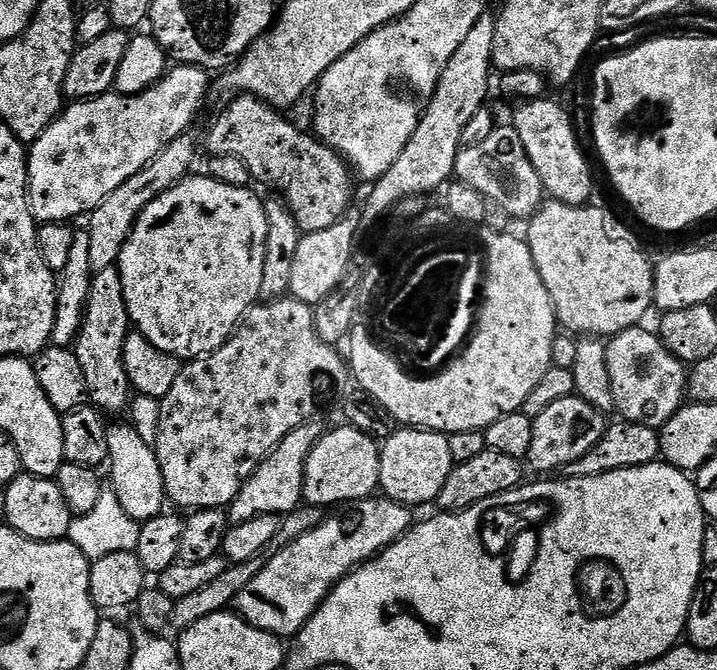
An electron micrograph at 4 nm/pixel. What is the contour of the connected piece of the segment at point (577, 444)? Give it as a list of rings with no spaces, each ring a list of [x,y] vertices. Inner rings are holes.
[[[574,395],[570,398],[562,398],[562,402],[554,402],[538,414],[538,418],[532,421],[534,426],[534,439],[530,442],[530,454],[526,458],[529,469],[540,474],[556,474],[559,470],[567,469],[569,464],[578,462],[586,450],[594,450],[598,438],[602,438],[606,427],[606,420],[595,408],[591,408],[581,396]]]

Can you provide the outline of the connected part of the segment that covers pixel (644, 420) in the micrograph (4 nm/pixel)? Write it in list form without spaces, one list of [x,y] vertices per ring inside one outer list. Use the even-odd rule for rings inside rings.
[[[644,326],[627,328],[617,336],[611,337],[606,344],[606,370],[610,370],[610,386],[614,390],[615,411],[621,412],[629,424],[641,424],[660,429],[667,420],[685,403],[688,390],[689,369],[660,341],[655,331],[647,332]]]

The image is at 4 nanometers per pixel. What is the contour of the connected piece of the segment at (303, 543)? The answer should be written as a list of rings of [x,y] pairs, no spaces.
[[[387,498],[376,499],[355,501],[354,506],[341,511],[344,512],[341,516],[329,515],[314,530],[302,534],[302,538],[271,553],[254,582],[238,594],[235,611],[255,628],[281,638],[297,636],[342,577],[385,552],[412,527],[413,509],[409,505]]]

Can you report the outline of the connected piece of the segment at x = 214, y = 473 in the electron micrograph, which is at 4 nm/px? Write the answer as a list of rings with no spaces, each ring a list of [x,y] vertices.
[[[281,298],[267,302],[257,302],[249,308],[248,313],[240,321],[240,327],[232,333],[230,339],[218,350],[214,350],[208,356],[198,356],[194,360],[187,361],[181,367],[178,378],[174,378],[174,386],[170,386],[170,394],[166,394],[160,401],[160,417],[158,418],[158,434],[156,435],[155,449],[158,458],[158,466],[162,472],[164,483],[164,494],[169,505],[177,504],[180,508],[187,510],[199,510],[201,508],[227,509],[238,498],[242,486],[258,470],[258,466],[268,455],[273,452],[298,426],[309,423],[316,412],[316,403],[320,396],[332,392],[335,388],[343,386],[350,380],[350,368],[342,357],[336,353],[337,349],[331,344],[322,342],[322,338],[316,329],[316,314],[311,304],[303,304],[291,298]]]

